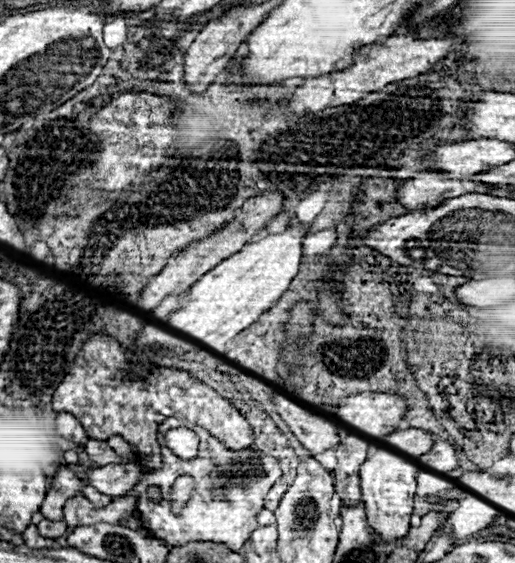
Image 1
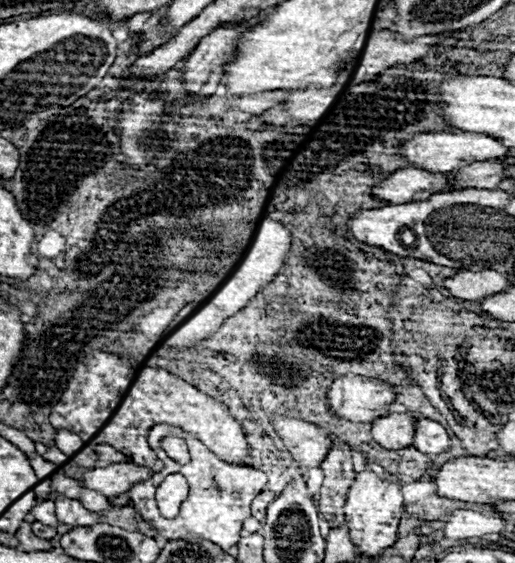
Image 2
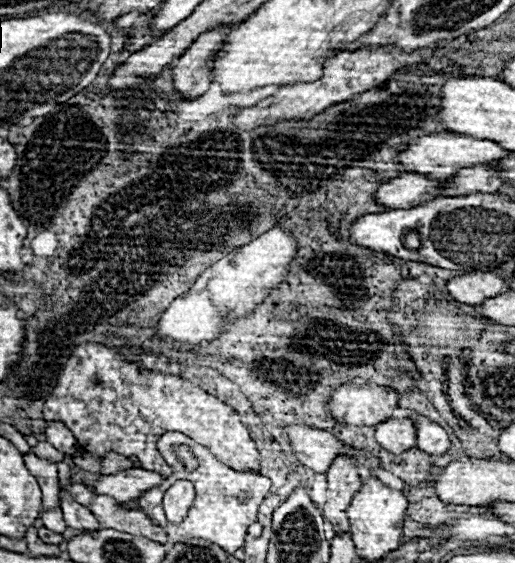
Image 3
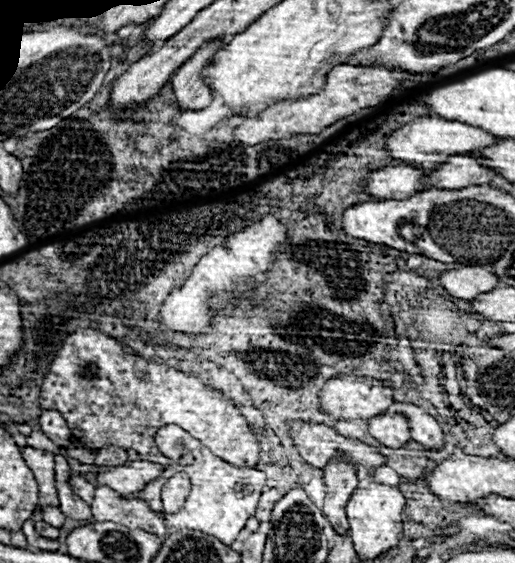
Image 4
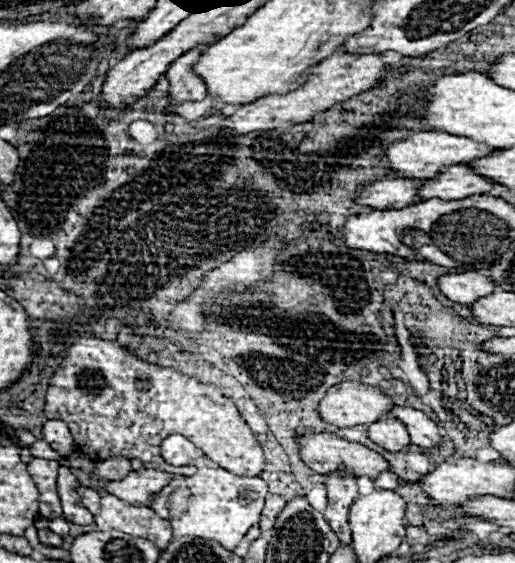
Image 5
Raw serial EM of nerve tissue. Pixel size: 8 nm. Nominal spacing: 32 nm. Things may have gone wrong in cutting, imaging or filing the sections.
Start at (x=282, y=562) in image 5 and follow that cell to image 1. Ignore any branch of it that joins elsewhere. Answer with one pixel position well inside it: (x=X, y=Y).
(x=308, y=540)

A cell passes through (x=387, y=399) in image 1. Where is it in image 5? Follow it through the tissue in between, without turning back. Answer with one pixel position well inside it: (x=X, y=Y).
(x=348, y=404)

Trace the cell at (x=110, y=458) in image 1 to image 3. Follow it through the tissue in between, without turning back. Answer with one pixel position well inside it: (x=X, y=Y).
(x=88, y=463)

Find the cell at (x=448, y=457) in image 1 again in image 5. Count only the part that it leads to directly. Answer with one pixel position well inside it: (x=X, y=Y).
(x=423, y=432)

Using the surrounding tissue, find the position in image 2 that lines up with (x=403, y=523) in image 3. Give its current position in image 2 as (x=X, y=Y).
(x=399, y=520)

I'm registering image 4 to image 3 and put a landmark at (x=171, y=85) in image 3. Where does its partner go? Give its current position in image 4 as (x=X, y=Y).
(x=175, y=94)

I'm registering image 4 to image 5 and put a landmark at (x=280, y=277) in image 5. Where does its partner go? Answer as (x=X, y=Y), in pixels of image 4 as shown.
(x=275, y=265)

